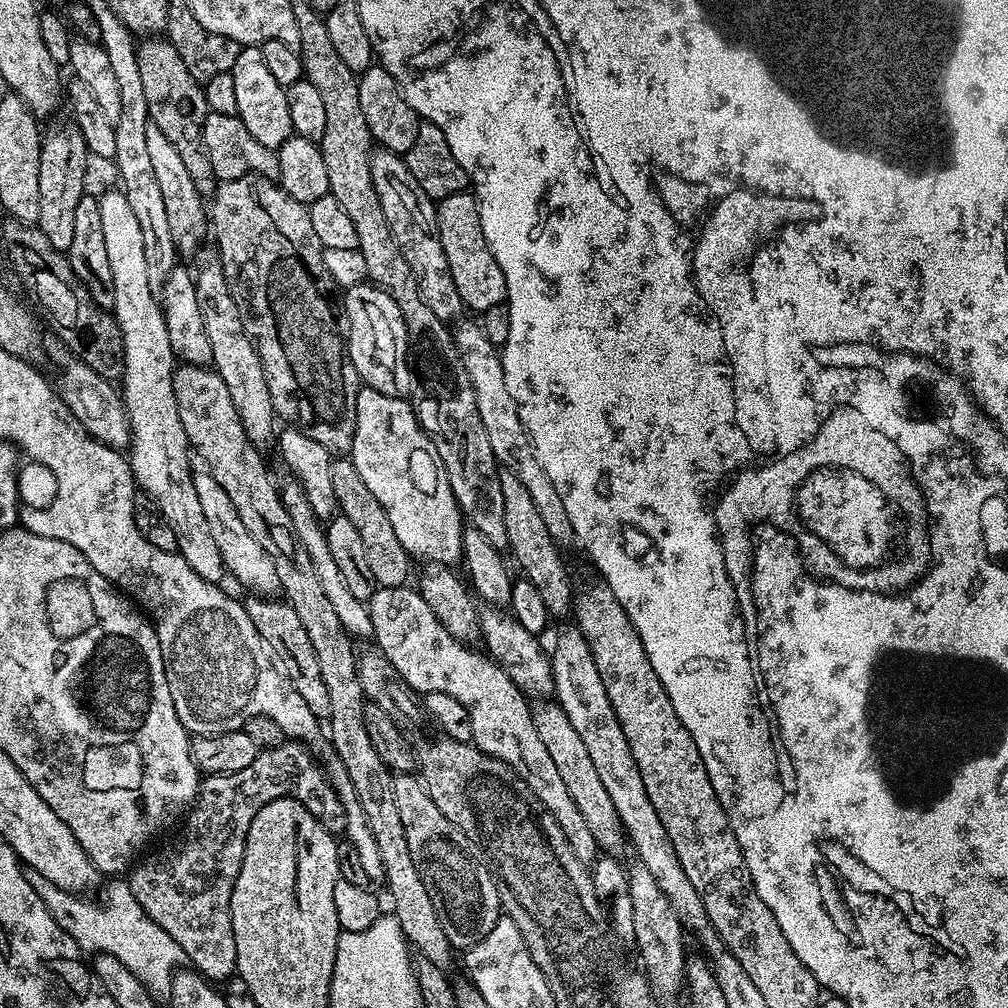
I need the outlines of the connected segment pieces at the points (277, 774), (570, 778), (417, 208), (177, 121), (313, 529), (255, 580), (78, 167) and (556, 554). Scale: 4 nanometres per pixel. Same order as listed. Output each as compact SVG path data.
M285 742L277 748L257 751L254 762L250 762L246 770L221 776L204 776L200 781L200 791L196 793L196 799L193 800L192 807L188 809L183 821L184 833L173 844L158 849L153 856L145 855L127 873L127 884L137 899L138 906L142 906L142 910L150 919L170 934L170 938L181 948L187 963L192 963L189 965L209 982L224 979L227 981L236 970L230 898L234 882L238 878L238 870L242 866L246 834L250 830L250 822L254 822L254 814L258 814L262 806L289 796L291 800L302 802L302 806L306 806L306 810L314 814L317 822L331 836L340 838L347 833L346 806L338 798L332 781L328 779L327 771L321 765L319 768L315 758L304 748L307 747L300 742Z
M544 698L533 703L531 709L538 738L542 738L546 751L550 753L550 759L554 762L554 766L558 766L558 775L561 776L566 790L570 790L570 798L574 798L582 818L586 818L586 827L590 829L590 834L594 834L597 849L610 856L623 857L626 833L618 818L618 810L614 810L614 802L610 802L610 794L606 794L606 786L602 786L598 770L594 770L590 750L586 750L582 738L578 738L578 730L570 726L566 710L562 710L562 706L552 698Z
M377 147L370 158L370 178L374 178L374 190L378 190L378 202L382 202L390 234L394 234L398 250L402 250L402 258L406 258L406 266L410 266L410 274L414 274L414 282L418 282L418 294L422 294L422 302L426 302L426 306L430 306L430 310L434 310L440 320L455 321L465 311L465 306L458 298L458 286L454 286L450 262L446 262L446 250L442 250L436 204L426 194L426 190L418 186L418 181L414 179L414 174L410 174L399 152Z
M167 38L141 39L136 54L150 123L158 126L169 142L174 142L174 150L178 150L194 181L194 190L198 190L202 198L211 197L218 181L204 149L204 119L209 111L201 81L195 80L190 70L186 70L186 62L182 62L178 50L174 50Z
M289 482L288 485L283 485L282 495L286 510L290 514L290 522L294 522L294 534L298 534L302 546L306 546L306 554L310 554L310 562L314 562L318 582L333 608L334 614L338 614L338 622L342 622L344 631L353 638L359 638L359 636L371 638L374 634L374 622L370 622L368 605L365 601L354 598L354 593L348 589L346 581L342 579L342 573L338 571L334 557L330 554L330 546L326 542L325 525L314 514L314 510L310 510L310 502L306 502L306 494L302 490L302 486L295 482Z
M204 470L197 471L192 481L194 490L198 490L198 502L202 502L202 514L206 514L206 523L218 545L218 554L222 554L227 575L245 584L252 594L264 598L275 597L280 592L280 583L274 571L274 562L270 562L270 554L266 554L266 550L262 550L262 546L258 546L258 541L251 536L250 530L246 530L242 518L238 518L238 510L234 510L234 502L230 502L226 490L222 490L222 486L218 486L218 482L214 482L214 478Z
M74 122L52 124L40 141L38 162L38 227L46 234L50 246L67 253L74 238L74 213L80 199L86 195L84 179L88 176L90 153L78 126Z
M501 471L500 474L500 481L502 482L502 507L503 507L503 513L504 513L504 520L506 521L506 538L508 539L508 546L507 551L509 553L512 552L511 559L514 561L516 559L516 564L518 567L521 568L523 579L529 580L530 582L534 582L534 590L538 590L538 595L542 597L542 602L544 605L546 605L546 610L548 611L549 617L556 618L556 616L564 616L573 611L574 608L574 591L572 592L572 580L570 577L568 577L568 568L566 565L564 565L564 560L562 557L560 557L561 549L556 545L554 540L550 538L550 534L546 531L546 525L542 523L542 518L538 514L537 508L534 506L533 500L530 499L530 493L526 491L526 486L522 486L522 482L518 482L518 478L514 478L514 474L510 474L509 472Z

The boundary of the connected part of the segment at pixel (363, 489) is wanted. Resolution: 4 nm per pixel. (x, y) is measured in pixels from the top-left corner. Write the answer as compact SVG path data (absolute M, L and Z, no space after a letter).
M333 459L330 475L334 486L336 507L343 516L350 518L350 522L358 529L377 585L381 588L405 587L409 583L408 571L414 567L414 564L408 555L406 546L398 542L398 534L394 534L394 525L390 523L386 510L382 510L382 502L378 502L378 498L374 498L374 493L367 488L366 482L362 482L362 474L358 474L351 459Z

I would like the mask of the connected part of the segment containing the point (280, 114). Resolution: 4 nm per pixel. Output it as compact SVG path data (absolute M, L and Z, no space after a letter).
M241 47L231 74L234 78L234 95L238 97L236 115L240 117L248 133L258 138L258 142L262 142L262 146L273 150L280 148L282 142L294 135L290 122L290 106L286 102L286 90L270 75L260 47Z

